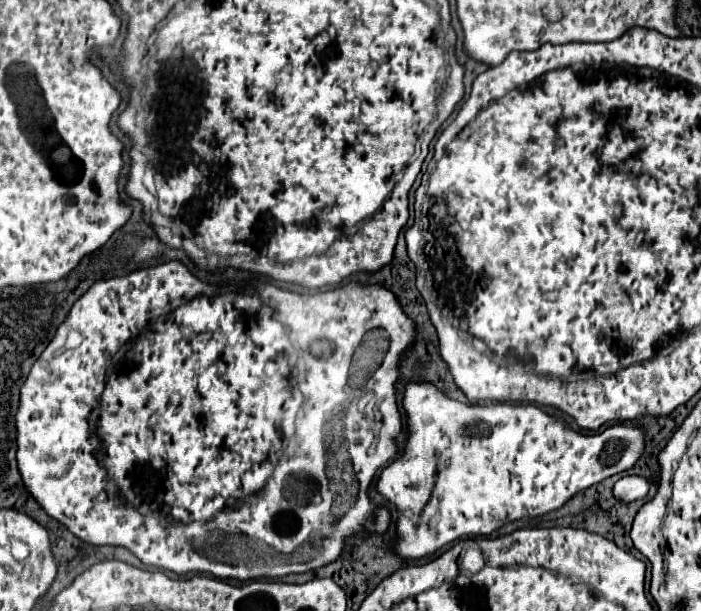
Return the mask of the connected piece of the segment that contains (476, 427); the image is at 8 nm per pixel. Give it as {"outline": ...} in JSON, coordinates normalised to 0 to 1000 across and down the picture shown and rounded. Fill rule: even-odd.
{"outline":[[[581,628],[575,655],[583,687],[583,720],[576,740],[544,773],[538,805],[569,835],[566,887],[561,900],[575,913],[601,913],[658,877],[695,877],[720,854],[763,848],[800,831],[817,809],[906,763],[920,740],[920,700],[874,694],[857,710],[832,714],[757,661],[666,664],[638,651],[618,628]],[[618,815],[643,815],[641,838],[623,831],[621,851],[606,854],[603,838]]]}

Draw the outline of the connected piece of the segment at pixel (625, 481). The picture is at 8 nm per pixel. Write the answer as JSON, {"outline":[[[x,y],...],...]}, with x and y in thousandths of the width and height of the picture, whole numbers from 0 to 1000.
{"outline":[[[906,776],[889,779],[874,795],[874,809],[886,822],[903,822],[903,818],[920,815],[923,805],[926,805],[926,786],[920,779],[906,779]]]}

